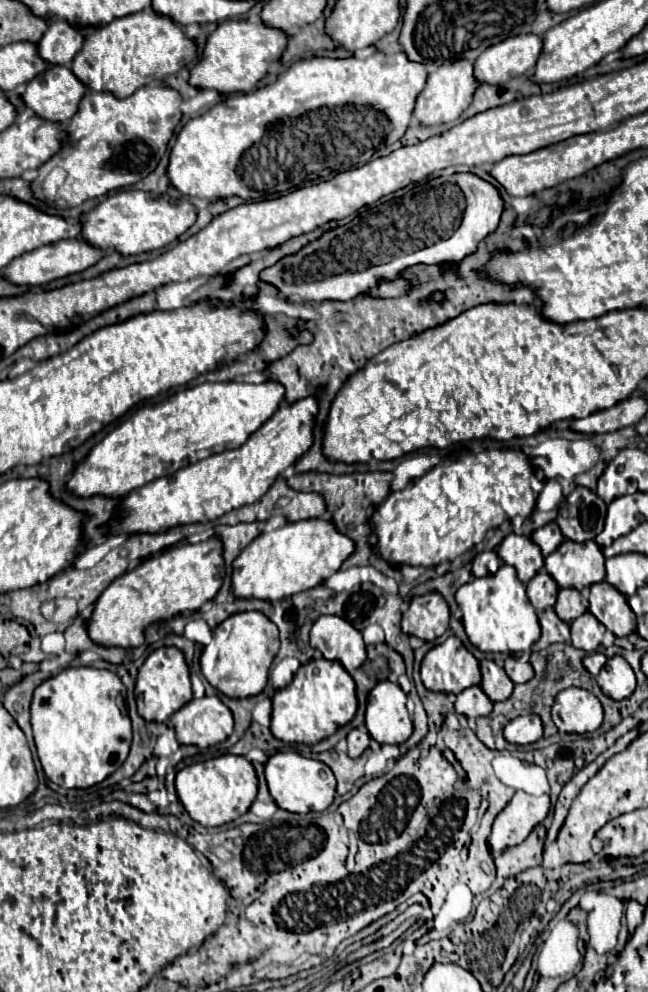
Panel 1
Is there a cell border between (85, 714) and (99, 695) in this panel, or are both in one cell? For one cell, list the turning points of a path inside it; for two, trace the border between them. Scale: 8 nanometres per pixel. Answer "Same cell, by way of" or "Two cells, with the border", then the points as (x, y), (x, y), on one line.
Same cell, by way of (86, 701)

